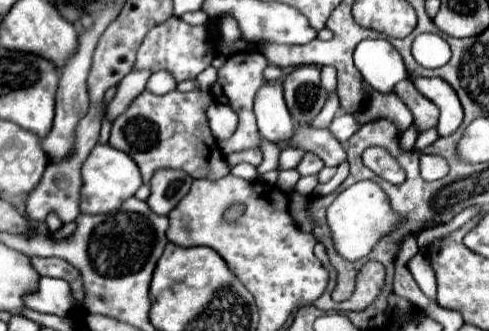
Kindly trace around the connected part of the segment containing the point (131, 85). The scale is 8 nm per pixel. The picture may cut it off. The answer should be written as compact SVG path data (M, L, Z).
M130 72L128 76L124 76L124 80L118 84L114 100L106 108L106 120L114 122L120 116L120 112L124 112L132 104L132 100L144 92L150 74L152 72Z

